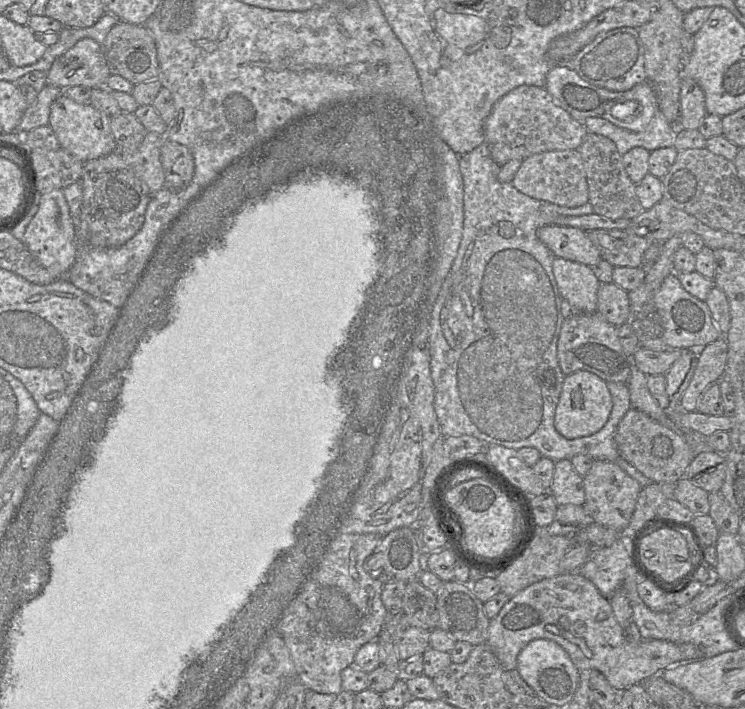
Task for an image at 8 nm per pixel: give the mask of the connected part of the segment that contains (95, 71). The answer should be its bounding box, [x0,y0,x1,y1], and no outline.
[47,38,111,90]

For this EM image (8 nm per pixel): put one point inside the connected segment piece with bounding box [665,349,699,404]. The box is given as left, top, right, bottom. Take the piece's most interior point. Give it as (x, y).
(678, 377)

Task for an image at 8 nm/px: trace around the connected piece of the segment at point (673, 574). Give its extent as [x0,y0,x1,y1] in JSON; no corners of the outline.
[639,528,693,581]

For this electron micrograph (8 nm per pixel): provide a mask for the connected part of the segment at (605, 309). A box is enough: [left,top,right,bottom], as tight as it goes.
[597,283,630,326]

